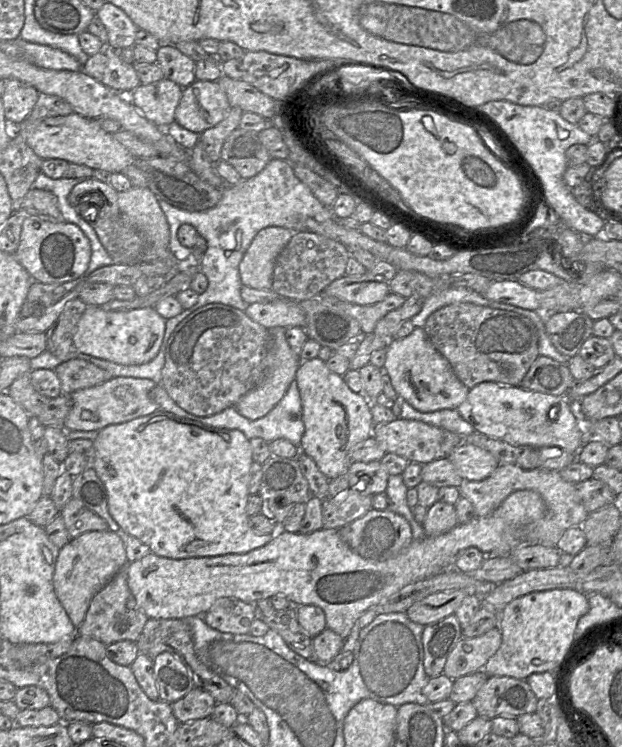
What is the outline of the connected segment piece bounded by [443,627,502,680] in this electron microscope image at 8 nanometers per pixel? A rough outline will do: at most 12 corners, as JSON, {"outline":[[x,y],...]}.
{"outline":[[499,627],[462,637],[443,674],[456,680],[479,671],[497,652]]}

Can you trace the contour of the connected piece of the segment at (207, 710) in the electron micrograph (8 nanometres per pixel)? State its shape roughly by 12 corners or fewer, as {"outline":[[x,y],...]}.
{"outline":[[194,687],[172,704],[179,723],[210,717],[217,702]]}

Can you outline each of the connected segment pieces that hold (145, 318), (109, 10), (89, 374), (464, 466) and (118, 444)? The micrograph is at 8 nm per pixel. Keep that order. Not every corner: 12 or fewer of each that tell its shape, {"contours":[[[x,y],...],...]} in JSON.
{"contours":[[[87,306],[74,350],[121,365],[158,354],[154,307]],[[105,2],[96,11],[105,45],[131,48],[139,28],[124,10]],[[72,358],[54,369],[61,394],[95,387],[111,375]],[[461,443],[447,457],[458,474],[480,481],[499,466],[487,450]],[[159,409],[99,430],[123,535],[155,555],[244,554],[240,430]]]}

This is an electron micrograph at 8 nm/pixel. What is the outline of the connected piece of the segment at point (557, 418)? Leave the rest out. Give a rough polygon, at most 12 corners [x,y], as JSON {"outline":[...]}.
{"outline":[[486,381],[457,410],[513,445],[578,453],[574,403]]}

